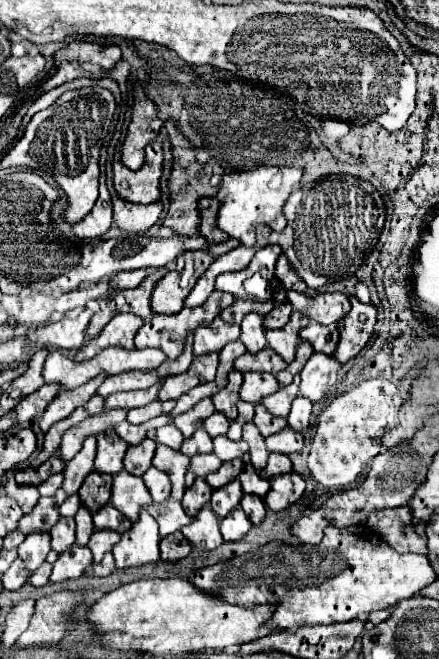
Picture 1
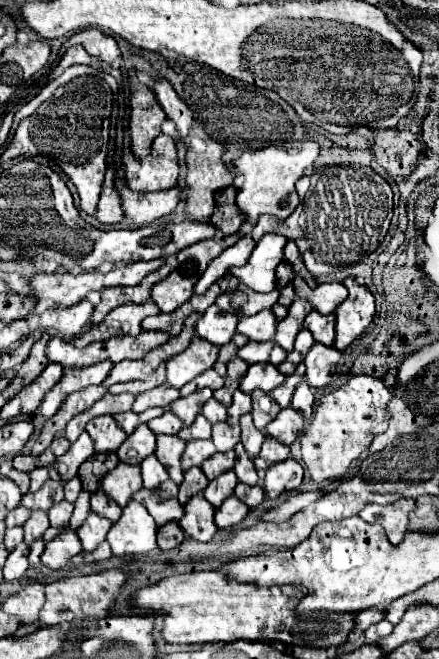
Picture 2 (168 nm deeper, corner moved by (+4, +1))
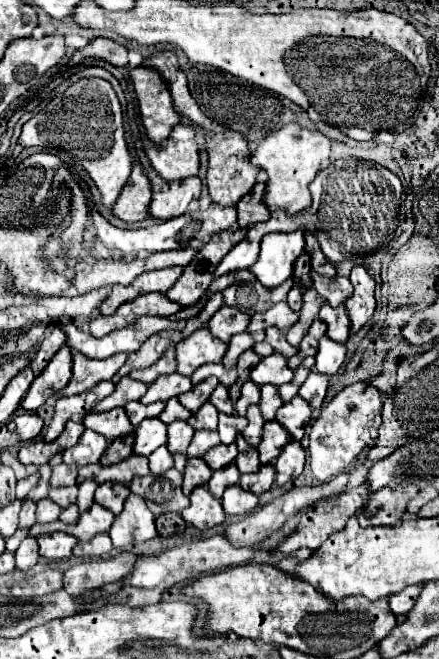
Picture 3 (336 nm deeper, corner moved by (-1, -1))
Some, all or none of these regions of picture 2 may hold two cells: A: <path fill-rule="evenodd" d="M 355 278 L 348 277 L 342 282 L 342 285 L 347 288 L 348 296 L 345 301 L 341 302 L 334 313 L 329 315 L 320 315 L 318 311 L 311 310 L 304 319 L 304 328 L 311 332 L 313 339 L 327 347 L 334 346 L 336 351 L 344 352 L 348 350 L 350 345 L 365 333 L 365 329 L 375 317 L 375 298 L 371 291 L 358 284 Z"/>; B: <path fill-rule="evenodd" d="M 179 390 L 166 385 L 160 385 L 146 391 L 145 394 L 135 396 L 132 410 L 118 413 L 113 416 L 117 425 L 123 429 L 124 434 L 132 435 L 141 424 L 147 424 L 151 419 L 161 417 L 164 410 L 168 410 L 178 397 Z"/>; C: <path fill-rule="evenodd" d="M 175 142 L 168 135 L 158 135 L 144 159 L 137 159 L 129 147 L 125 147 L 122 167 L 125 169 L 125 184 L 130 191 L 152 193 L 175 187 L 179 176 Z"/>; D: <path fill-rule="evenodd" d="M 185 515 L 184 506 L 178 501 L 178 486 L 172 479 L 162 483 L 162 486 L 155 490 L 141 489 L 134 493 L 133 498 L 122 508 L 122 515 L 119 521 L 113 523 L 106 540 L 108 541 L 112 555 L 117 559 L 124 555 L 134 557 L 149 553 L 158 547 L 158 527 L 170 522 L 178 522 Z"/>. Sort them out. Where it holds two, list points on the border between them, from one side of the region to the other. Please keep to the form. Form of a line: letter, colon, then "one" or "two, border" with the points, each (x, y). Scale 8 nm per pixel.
A: two, border (334, 313), (335, 329), (334, 345)
B: two, border (164, 409), (160, 406), (154, 406), (141, 412), (132, 411)
C: one
D: two, border (132, 499), (137, 500), (144, 506), (158, 526)

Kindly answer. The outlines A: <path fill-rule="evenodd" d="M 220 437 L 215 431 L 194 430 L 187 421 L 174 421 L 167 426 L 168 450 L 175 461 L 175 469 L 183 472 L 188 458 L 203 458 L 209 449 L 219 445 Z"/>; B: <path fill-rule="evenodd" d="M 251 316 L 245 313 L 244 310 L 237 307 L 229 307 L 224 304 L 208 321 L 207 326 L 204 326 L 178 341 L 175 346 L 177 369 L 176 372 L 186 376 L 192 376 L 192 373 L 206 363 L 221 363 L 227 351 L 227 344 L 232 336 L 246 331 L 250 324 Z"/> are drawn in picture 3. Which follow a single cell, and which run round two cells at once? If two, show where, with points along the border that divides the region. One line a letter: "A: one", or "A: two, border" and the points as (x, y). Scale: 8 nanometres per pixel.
A: two, border (195, 430), (191, 441), (186, 447), (186, 454), (189, 457)
B: two, border (207, 325), (209, 331), (226, 344)

